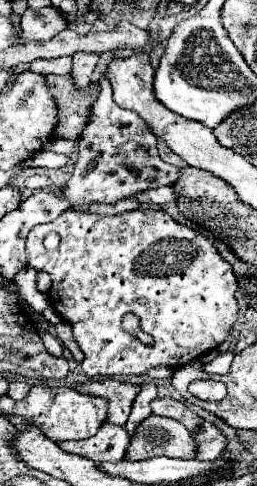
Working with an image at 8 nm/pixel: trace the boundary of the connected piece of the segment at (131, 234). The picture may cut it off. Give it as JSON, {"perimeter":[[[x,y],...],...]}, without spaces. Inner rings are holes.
{"perimeter":[[[67,210],[57,220],[35,226],[27,236],[25,248],[29,266],[51,276],[51,306],[73,326],[73,334],[85,354],[81,362],[83,372],[91,378],[119,374],[139,376],[159,364],[177,368],[223,344],[237,320],[237,278],[231,266],[215,252],[211,240],[175,222],[163,210],[133,210],[117,216]],[[47,232],[57,232],[61,238],[53,252],[43,246]],[[125,314],[135,314],[139,318],[139,328],[155,338],[153,346],[145,346],[139,338],[121,328]]]}

